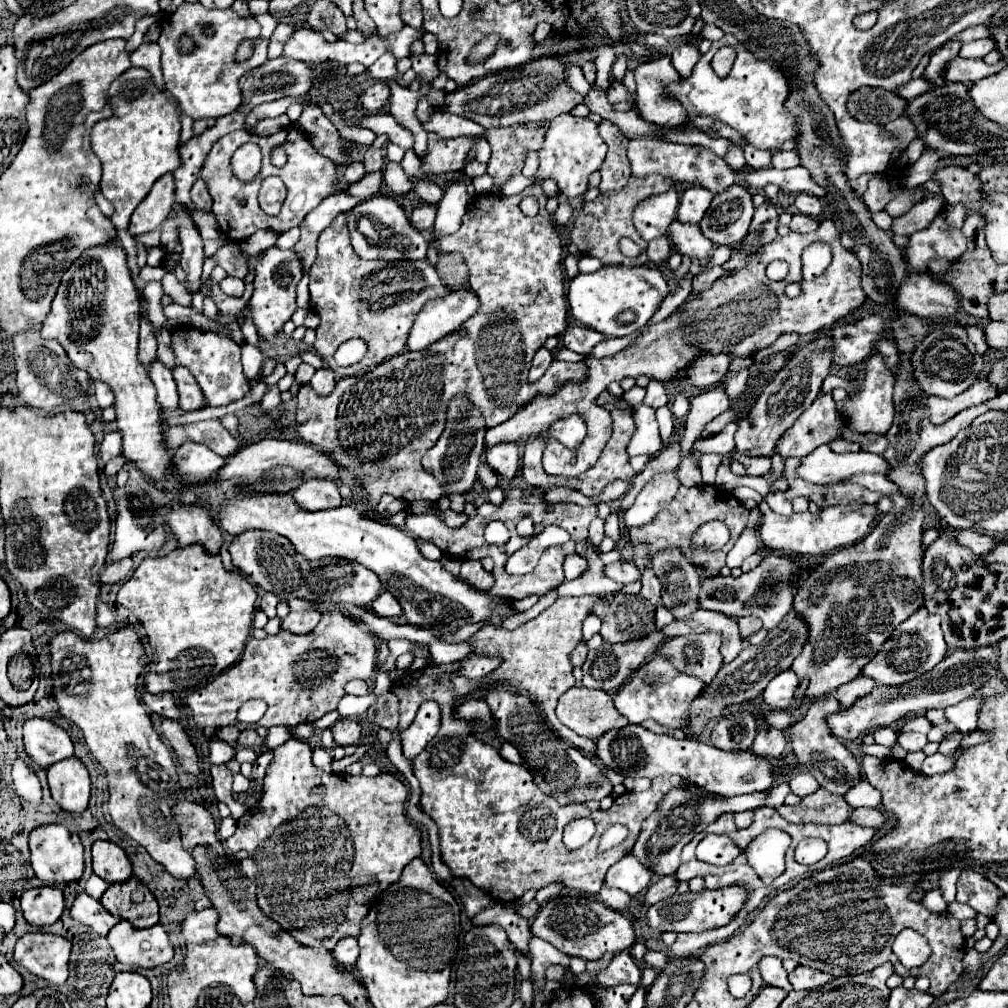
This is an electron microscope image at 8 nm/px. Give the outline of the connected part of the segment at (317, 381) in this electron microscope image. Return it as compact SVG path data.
M323 367L323 369L315 371L315 375L313 375L313 379L311 379L309 385L313 387L315 393L329 395L333 391L333 387L335 387L335 375L333 375L333 371L329 371L329 369Z

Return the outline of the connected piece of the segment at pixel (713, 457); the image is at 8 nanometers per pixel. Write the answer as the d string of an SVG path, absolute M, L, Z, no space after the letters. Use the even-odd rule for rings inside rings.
M711 453L711 455L702 455L700 457L698 466L702 474L701 477L703 484L715 484L717 467L719 467L721 459L725 459L725 457L731 457L731 453L727 453L727 455L717 455L717 453Z

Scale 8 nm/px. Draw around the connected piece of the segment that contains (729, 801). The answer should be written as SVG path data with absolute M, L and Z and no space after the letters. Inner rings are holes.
M677 785L661 799L657 811L653 815L649 815L649 819L643 823L641 835L639 835L639 839L633 847L633 855L637 859L643 859L643 863L649 863L653 867L655 875L673 875L679 867L681 849L697 833L701 833L709 823L713 823L723 813L737 813L737 811L755 809L765 799L767 799L765 791L761 795L735 795L735 797L715 795L713 799L709 799L709 797L691 797L691 793L685 785Z

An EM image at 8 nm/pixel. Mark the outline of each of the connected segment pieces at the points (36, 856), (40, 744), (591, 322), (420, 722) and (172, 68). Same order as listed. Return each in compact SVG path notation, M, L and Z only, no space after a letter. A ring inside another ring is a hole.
M41 825L31 831L29 835L29 847L31 847L31 865L37 875L45 885L55 885L55 883L69 883L77 881L83 875L83 845L77 833L67 831L63 825Z
M47 717L27 719L23 725L23 741L29 757L41 767L73 755L73 743L67 731Z
M601 267L595 273L579 273L569 283L569 305L575 319L607 337L625 337L647 325L655 315L661 301L667 297L669 287L661 271L653 267Z
M425 701L419 711L415 721L401 731L401 741L403 741L403 755L405 759L413 759L423 751L423 747L435 737L439 731L439 705Z
M181 3L177 11L161 23L161 37L157 43L161 47L161 71L165 89L173 99L177 99L179 109L191 119L219 119L233 113L241 105L239 77L267 61L267 39L261 37L259 23L253 17L239 17L233 9L209 11L201 3ZM203 23L213 23L213 37L205 37L201 33ZM183 35L189 35L195 43L191 53L181 53L179 49L179 39ZM245 39L253 43L253 55L239 63L235 61L235 53Z

